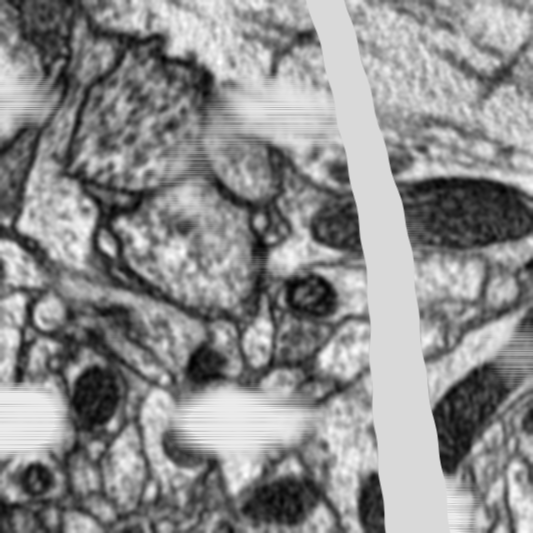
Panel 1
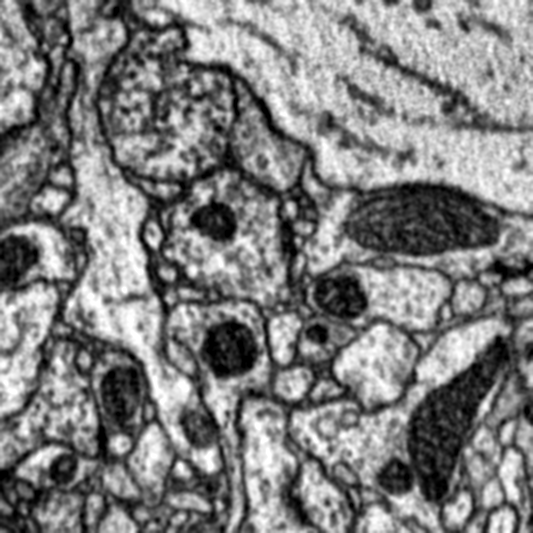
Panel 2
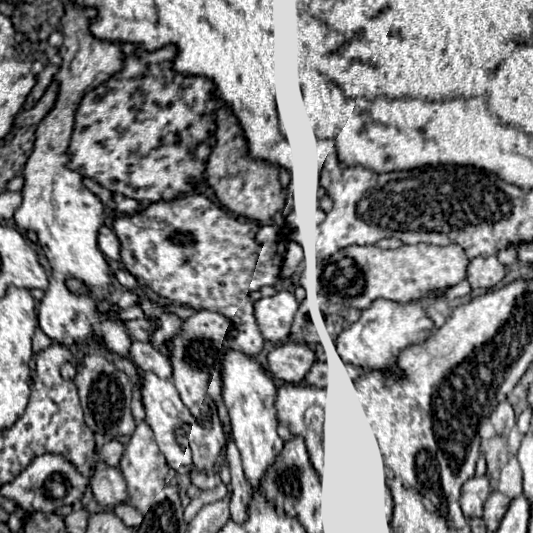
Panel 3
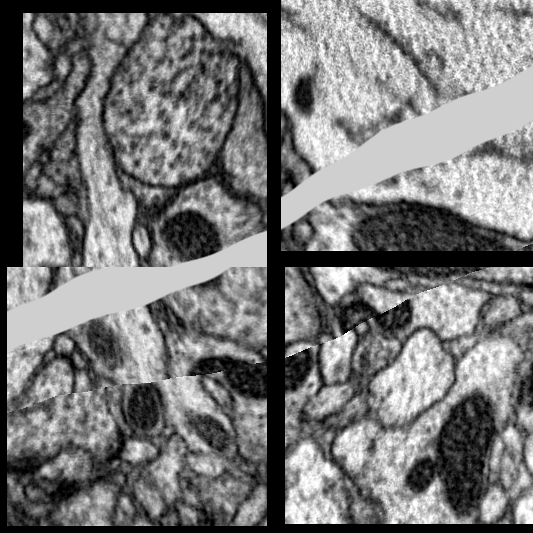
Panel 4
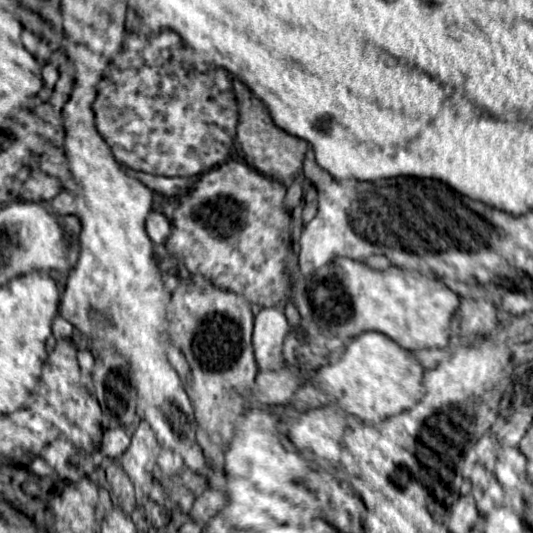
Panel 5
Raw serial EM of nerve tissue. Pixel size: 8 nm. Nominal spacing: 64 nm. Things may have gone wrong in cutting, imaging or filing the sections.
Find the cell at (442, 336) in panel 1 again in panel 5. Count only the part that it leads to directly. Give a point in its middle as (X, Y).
(382, 381)

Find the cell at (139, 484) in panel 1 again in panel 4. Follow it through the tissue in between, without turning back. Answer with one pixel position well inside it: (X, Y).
(163, 474)

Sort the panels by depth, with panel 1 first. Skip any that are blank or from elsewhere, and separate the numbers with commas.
1, 3, 2, 5, 4

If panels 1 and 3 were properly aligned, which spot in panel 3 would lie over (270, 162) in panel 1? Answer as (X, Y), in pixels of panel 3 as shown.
(279, 181)

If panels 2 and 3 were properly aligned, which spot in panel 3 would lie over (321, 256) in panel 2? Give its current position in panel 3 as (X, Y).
(329, 241)

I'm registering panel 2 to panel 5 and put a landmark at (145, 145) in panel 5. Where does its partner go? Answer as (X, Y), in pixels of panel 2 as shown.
(145, 147)

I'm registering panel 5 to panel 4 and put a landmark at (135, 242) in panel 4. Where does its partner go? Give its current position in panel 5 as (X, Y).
(150, 230)

